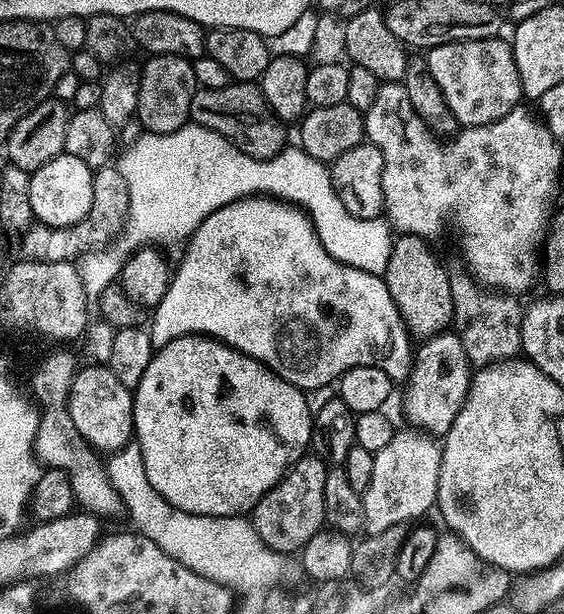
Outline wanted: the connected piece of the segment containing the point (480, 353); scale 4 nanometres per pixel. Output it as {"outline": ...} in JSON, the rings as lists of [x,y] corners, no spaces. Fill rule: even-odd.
{"outline":[[[449,272],[451,302],[453,303],[453,324],[457,337],[463,342],[470,365],[474,369],[498,364],[522,355],[521,335],[525,308],[516,295],[492,286],[486,286],[477,276],[468,272]]]}

